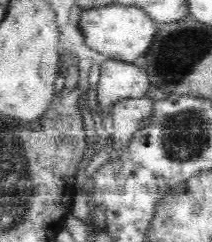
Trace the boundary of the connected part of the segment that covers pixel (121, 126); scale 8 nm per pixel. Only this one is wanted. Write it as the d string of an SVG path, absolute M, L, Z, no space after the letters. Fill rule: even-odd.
M148 97L126 98L113 105L109 115L114 121L114 143L111 152L114 152L114 148L126 146L132 140L134 132L140 130L146 118L150 118L151 110L152 103Z

